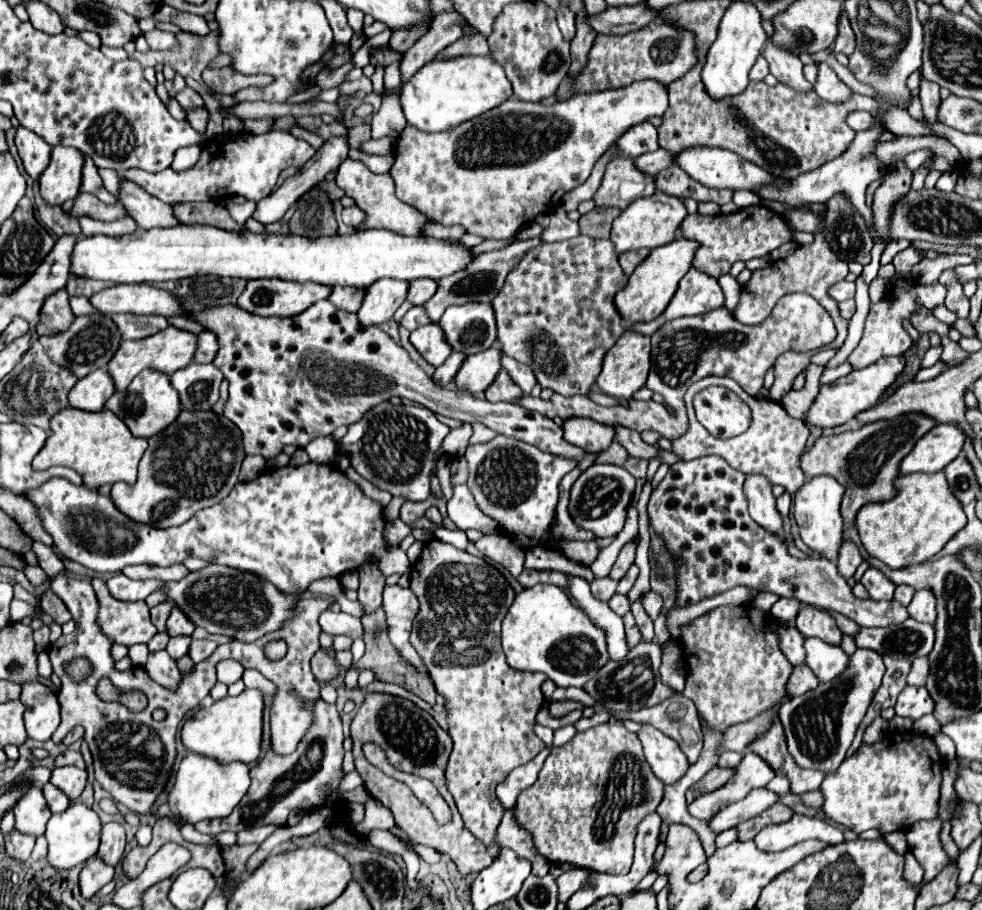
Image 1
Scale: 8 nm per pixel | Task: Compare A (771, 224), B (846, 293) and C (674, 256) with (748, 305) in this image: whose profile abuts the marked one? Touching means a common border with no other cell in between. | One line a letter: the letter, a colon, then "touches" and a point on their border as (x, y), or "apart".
A: touches (808, 243)
B: touches (830, 294)
C: apart

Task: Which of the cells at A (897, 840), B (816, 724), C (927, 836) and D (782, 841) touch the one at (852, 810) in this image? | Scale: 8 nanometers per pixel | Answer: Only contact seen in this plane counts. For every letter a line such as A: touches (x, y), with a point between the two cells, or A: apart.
A: touches (893, 831)
B: touches (837, 766)
C: touches (919, 820)
D: touches (833, 822)

